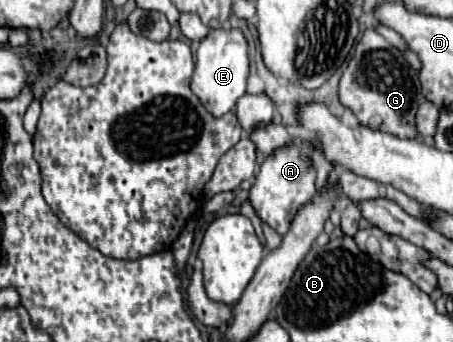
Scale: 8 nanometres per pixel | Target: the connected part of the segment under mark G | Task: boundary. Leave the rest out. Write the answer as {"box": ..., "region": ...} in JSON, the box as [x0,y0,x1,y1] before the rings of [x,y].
{"box":[339,30,423,138],"region":[[[365,30],[363,38],[355,46],[355,54],[339,82],[339,100],[343,106],[353,110],[363,126],[377,128],[399,138],[419,138],[415,128],[415,112],[423,96],[417,72],[407,64],[401,52],[375,30]]]}

